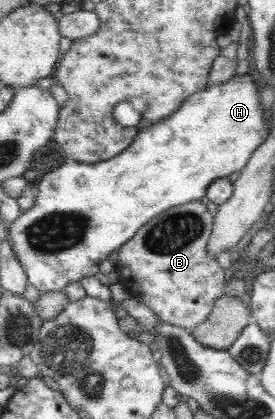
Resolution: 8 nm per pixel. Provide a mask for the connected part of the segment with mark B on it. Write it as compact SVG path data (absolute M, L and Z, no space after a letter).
M191 201L180 206L167 208L150 218L131 240L126 240L117 250L115 271L121 277L123 288L135 300L142 302L155 314L158 320L180 326L186 330L195 328L208 317L213 303L223 293L229 272L225 271L206 251L206 242L212 229L212 214L199 201Z

